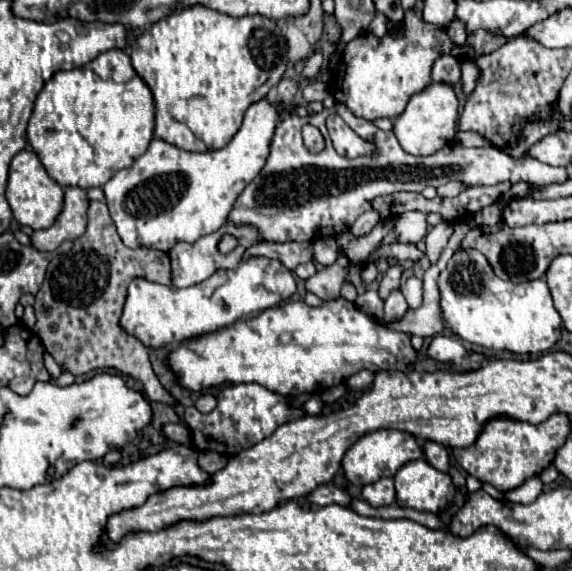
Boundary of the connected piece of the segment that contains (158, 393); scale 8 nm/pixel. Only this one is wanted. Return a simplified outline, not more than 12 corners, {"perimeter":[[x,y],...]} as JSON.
{"perimeter":[[105,202],[49,262],[33,334],[61,370],[115,368],[173,404],[119,328],[129,282],[171,284],[169,256],[127,248]]}

